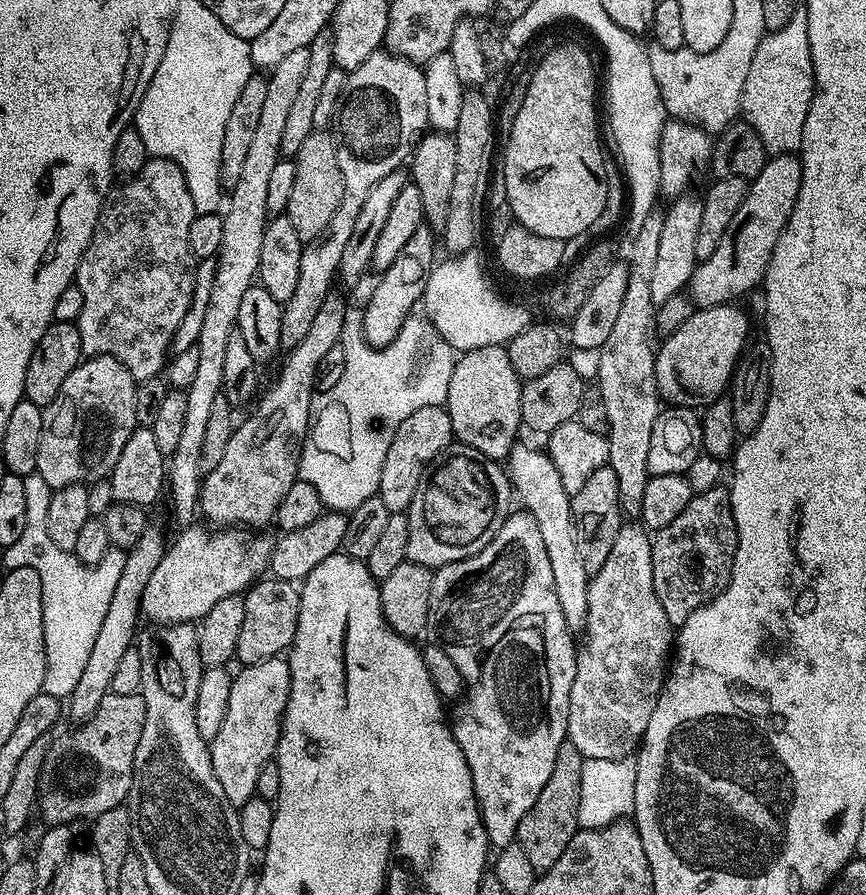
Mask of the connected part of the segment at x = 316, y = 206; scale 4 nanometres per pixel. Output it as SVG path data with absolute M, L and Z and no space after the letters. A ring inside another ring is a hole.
M313 130L302 142L302 150L294 157L294 191L290 194L290 202L286 215L294 222L294 230L298 230L298 238L305 242L318 238L326 226L330 226L330 218L338 210L344 193L342 170L338 170L338 150L336 138L331 131Z

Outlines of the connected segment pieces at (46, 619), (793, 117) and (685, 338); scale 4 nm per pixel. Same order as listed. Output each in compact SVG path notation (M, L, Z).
M33 474L24 477L24 485L26 530L22 530L22 538L18 538L14 546L3 549L2 555L8 568L30 566L30 570L38 570L38 578L42 578L42 622L46 646L46 674L42 691L67 698L74 686L78 686L82 670L90 659L90 649L98 638L102 618L106 618L110 598L114 598L114 590L118 587L125 553L115 546L109 547L100 564L89 566L73 553L54 546L46 530L47 507L51 502L48 483L39 474Z
M803 6L794 10L794 18L782 30L768 32L758 42L750 70L742 88L740 111L743 119L762 138L768 156L795 153L802 142L802 126L816 92L814 66L810 58L808 15Z
M712 304L709 308L697 307L682 326L678 326L667 337L664 345L659 345L656 352L656 386L661 393L672 395L671 403L681 408L700 410L704 400L696 396L701 392L708 400L716 400L720 395L725 395L726 389L732 383L732 374L736 371L736 365L740 363L740 357L749 347L748 340L748 316L736 304Z

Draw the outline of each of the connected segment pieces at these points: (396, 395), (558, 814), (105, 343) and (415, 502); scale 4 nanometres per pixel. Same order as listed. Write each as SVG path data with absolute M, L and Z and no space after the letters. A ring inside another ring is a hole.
M345 315L340 345L346 352L346 370L338 386L319 393L298 465L299 479L310 482L310 486L318 490L318 498L322 498L325 509L347 514L362 506L366 498L377 495L382 478L382 462L386 462L386 450L390 450L390 442L394 442L398 426L402 426L402 422L406 422L414 410L422 410L422 406L444 406L448 403L450 374L454 374L458 356L448 345L447 339L437 334L435 326L419 315L409 316L402 330L398 330L394 340L385 348L368 345L359 315Z
M565 742L558 750L558 758L554 762L554 774L550 774L546 786L542 786L542 794L538 794L538 802L530 806L526 818L522 818L518 826L515 843L520 844L522 850L526 850L530 858L530 866L534 866L537 874L550 870L550 866L554 866L554 862L562 858L562 854L576 837L578 831L576 815L578 814L578 798L582 794L584 762L584 755L573 744Z
M150 158L146 162L146 166L142 166L142 170L138 170L132 176L127 177L123 183L124 185L121 188L113 187L110 195L104 201L104 207L100 210L100 217L96 223L92 240L88 243L88 249L85 250L80 259L74 282L78 286L78 290L82 290L82 314L78 321L78 327L82 338L84 356L113 356L118 358L118 362L122 362L122 366L126 366L126 370L130 370L132 377L139 382L142 380L155 380L165 371L166 361L169 359L172 347L172 339L178 330L178 322L182 322L186 310L190 310L192 282L194 279L194 257L188 248L187 239L190 224L198 213L194 202L190 198L190 190L186 186L184 175L170 160Z
M453 442L447 448L443 448L436 457L429 462L424 468L422 478L418 482L418 490L412 499L412 506L408 509L408 525L410 526L410 538L406 542L406 557L413 564L421 564L433 570L441 568L444 564L450 562L458 562L462 558L470 558L474 554L478 554L478 550L482 550L486 546L486 542L490 542L490 538L494 538L494 534L498 534L498 530L508 519L510 515L510 507L508 503L514 500L514 489L510 483L510 477L503 467L497 461L491 460L486 454L482 454L478 450L474 450L471 446L463 442Z

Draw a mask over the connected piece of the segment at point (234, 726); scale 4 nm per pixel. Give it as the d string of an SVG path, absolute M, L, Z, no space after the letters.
M271 656L262 662L243 665L232 677L230 686L230 706L226 706L226 718L222 722L222 730L210 742L214 774L218 774L218 782L222 782L222 790L231 804L243 806L257 795L258 774L262 766L273 759L280 737L280 727L284 721L286 702L290 698L290 670L287 659Z

